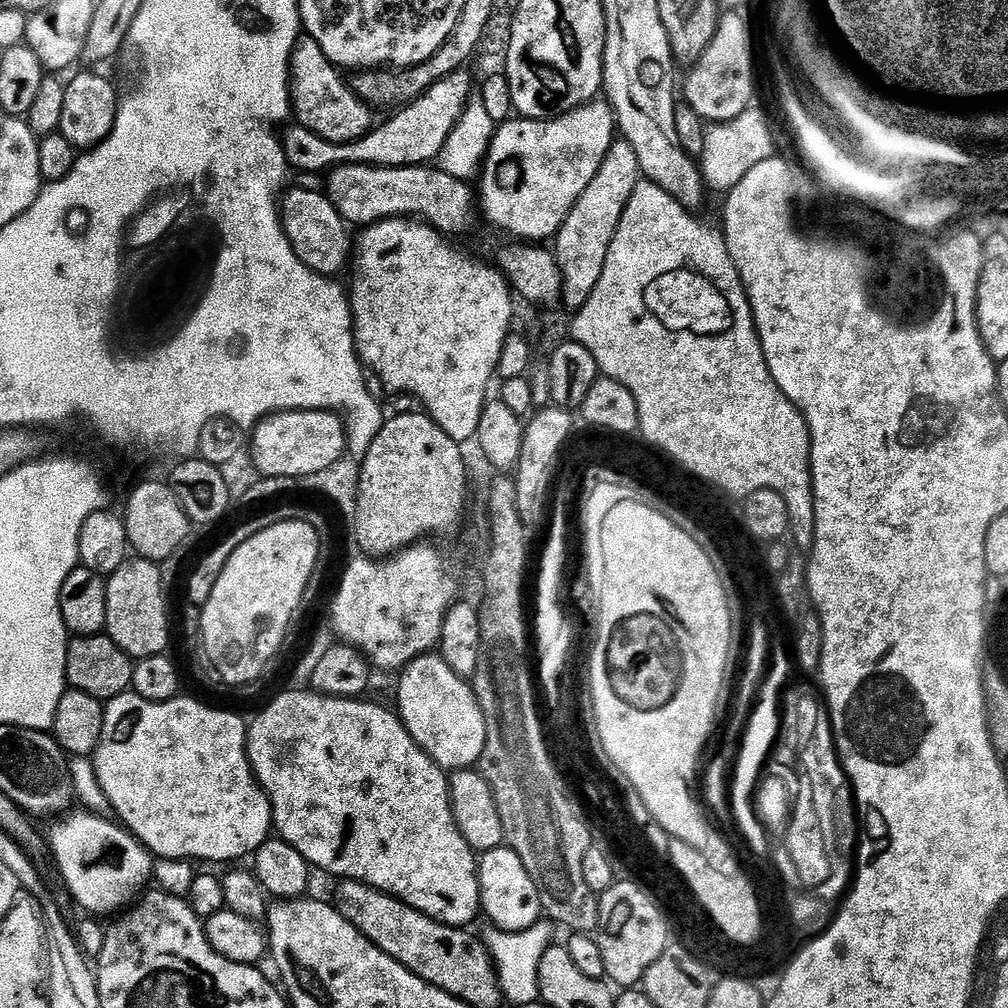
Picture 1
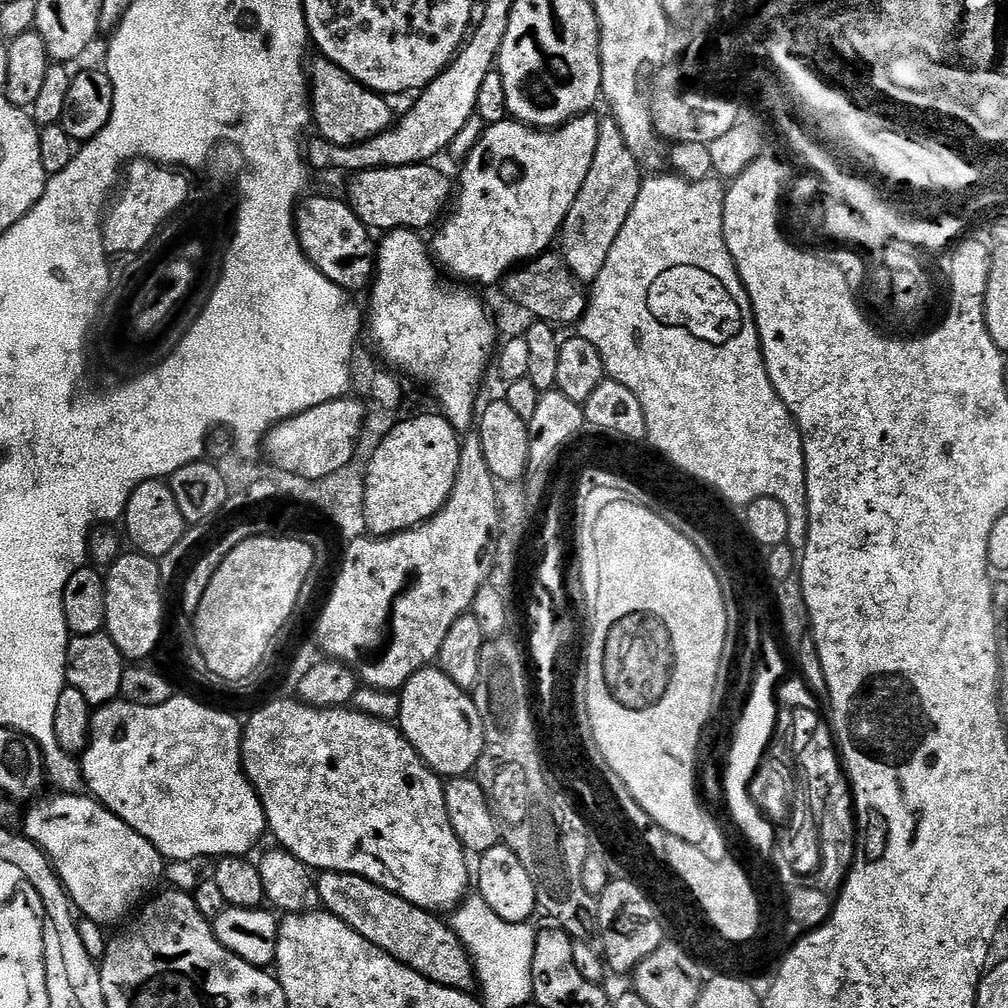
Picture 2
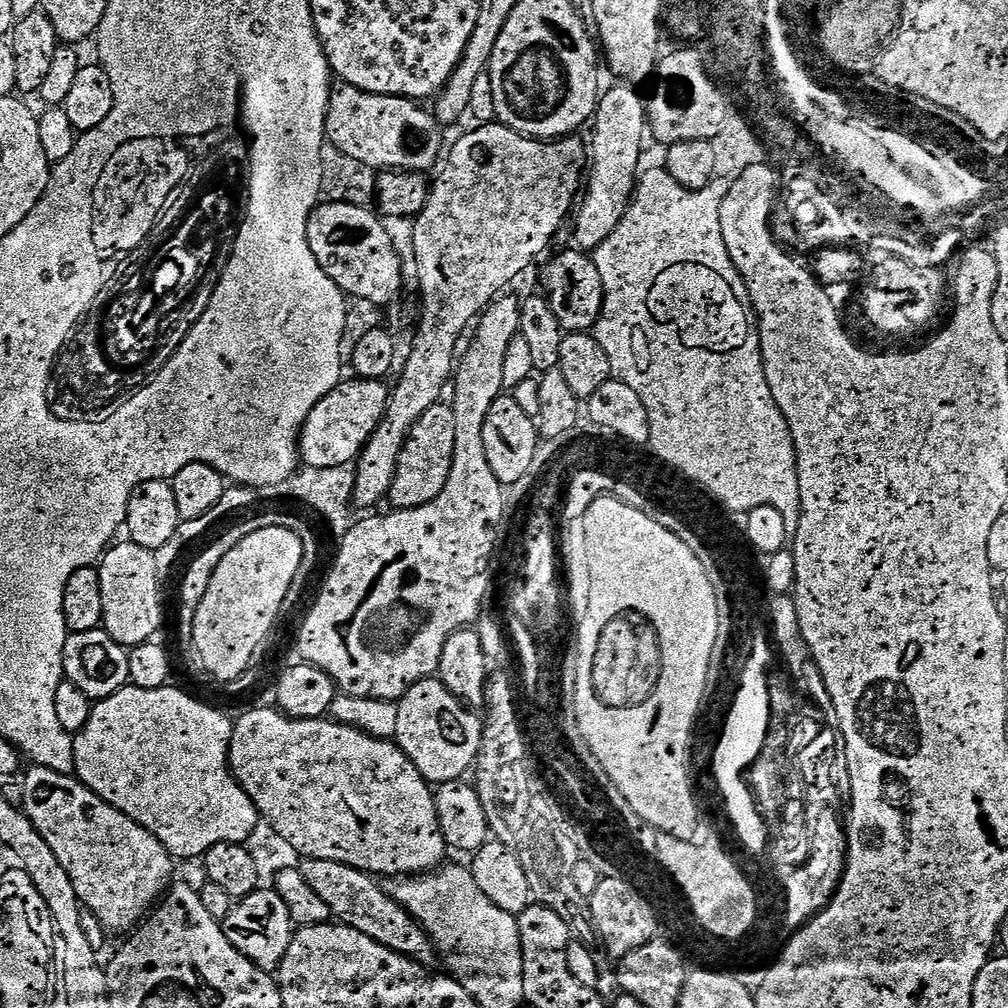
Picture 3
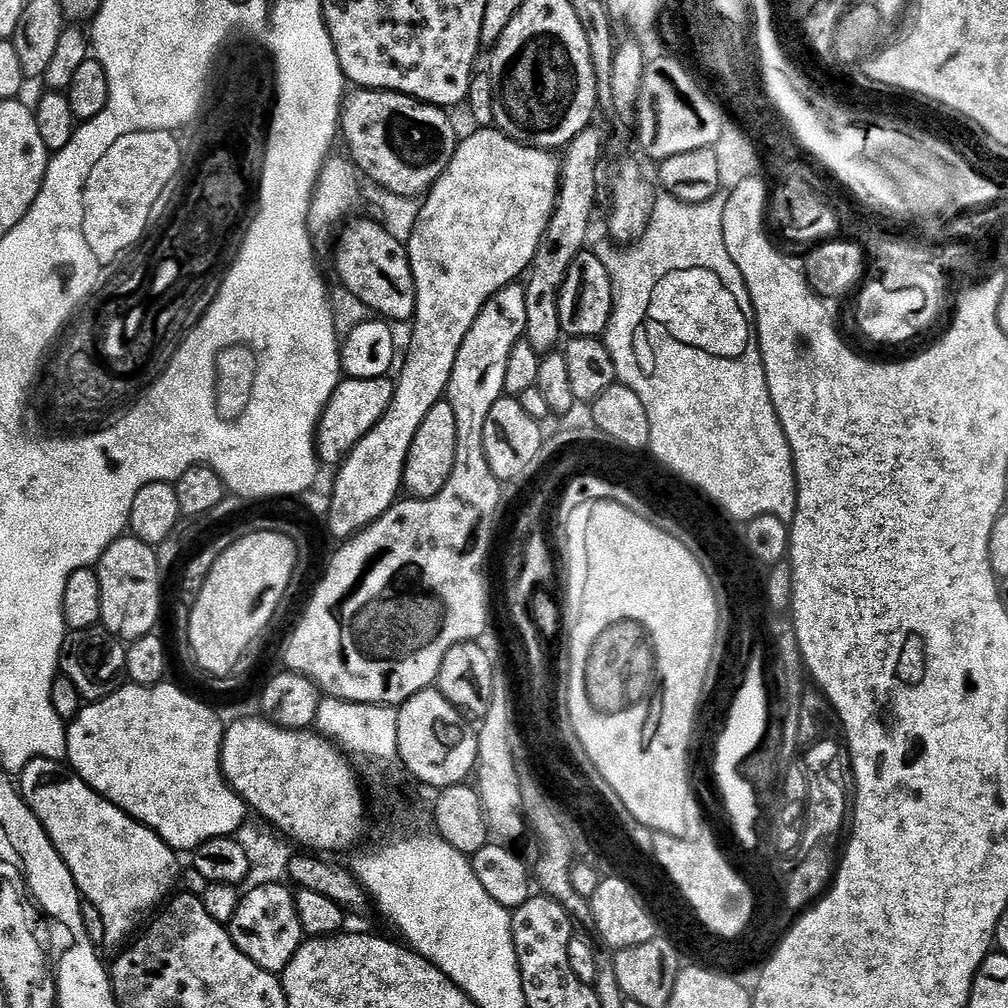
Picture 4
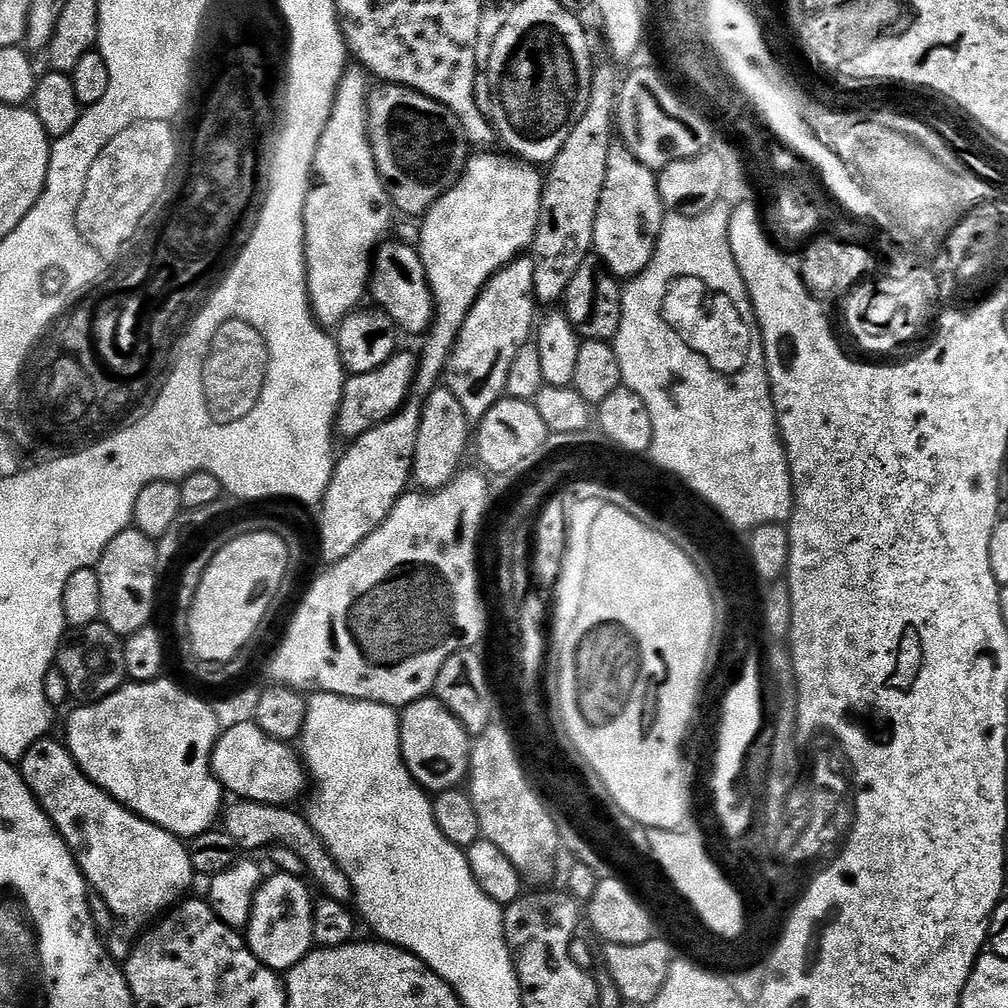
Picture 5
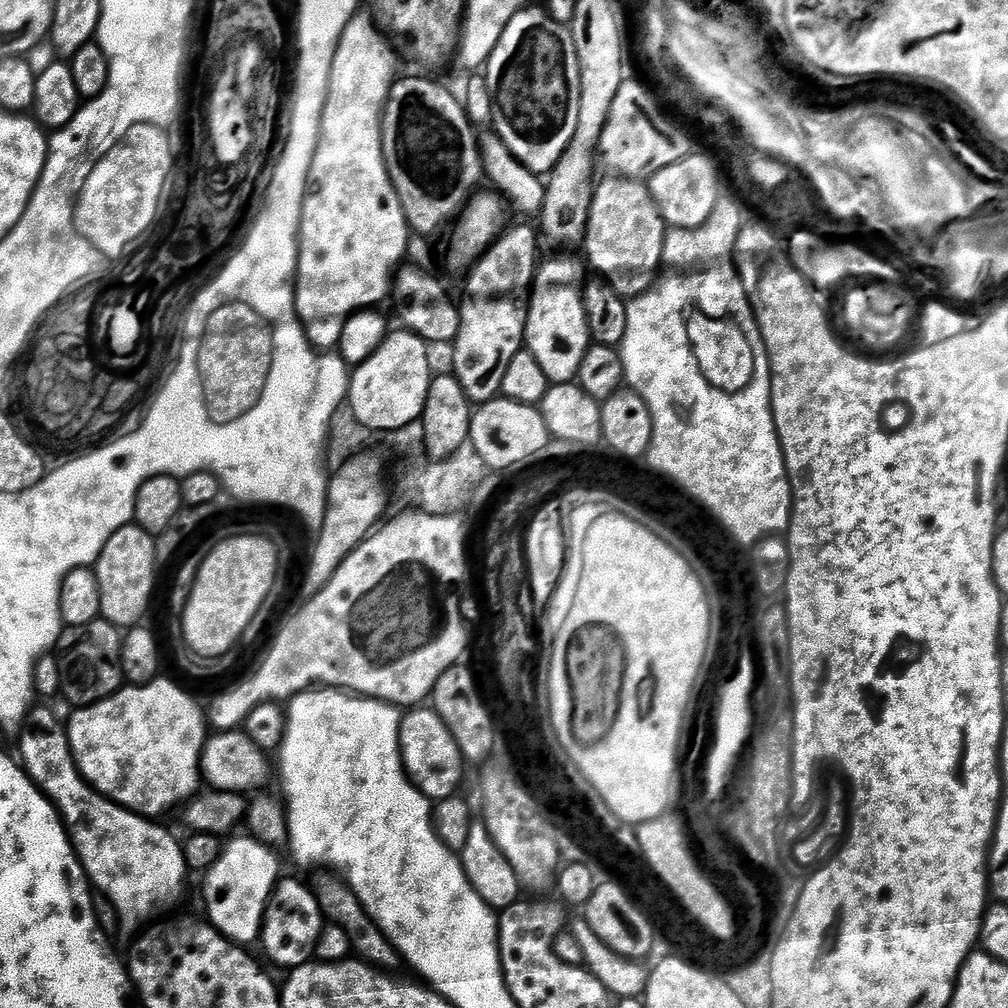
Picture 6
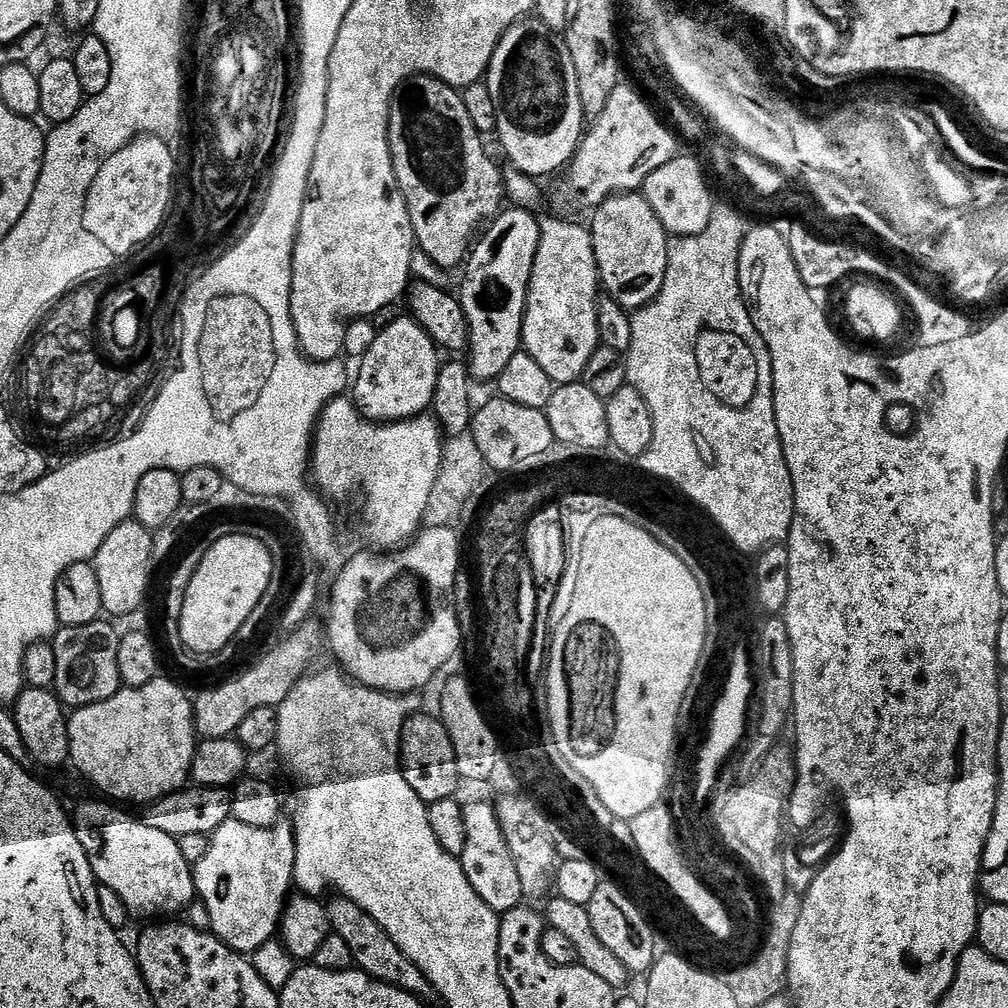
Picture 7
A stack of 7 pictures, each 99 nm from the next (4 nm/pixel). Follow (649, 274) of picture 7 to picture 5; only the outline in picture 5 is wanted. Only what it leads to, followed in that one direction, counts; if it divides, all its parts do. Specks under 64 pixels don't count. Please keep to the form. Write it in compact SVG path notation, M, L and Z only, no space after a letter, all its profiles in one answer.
M613 141L594 226L593 249L603 265L622 280L632 279L649 264L666 215L655 171L645 168L621 141Z

